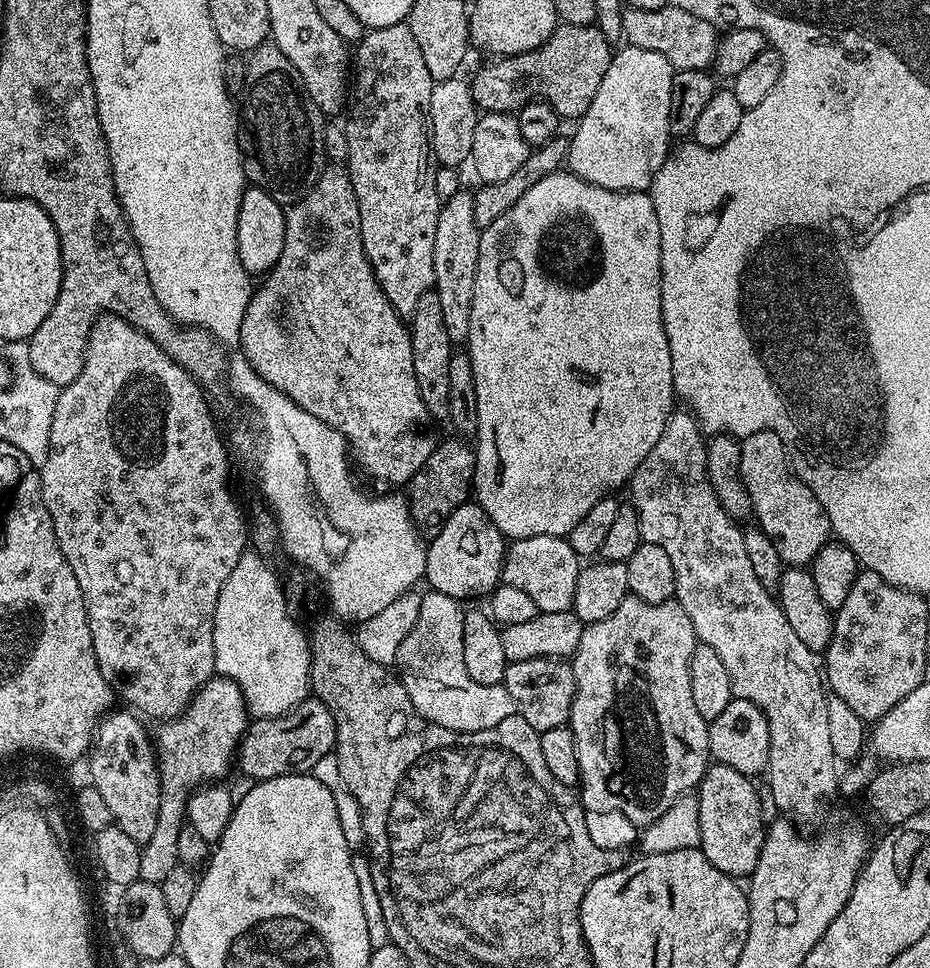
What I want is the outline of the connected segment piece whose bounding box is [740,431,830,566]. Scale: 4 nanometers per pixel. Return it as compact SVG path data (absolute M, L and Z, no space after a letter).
M755 432L740 440L742 482L750 494L755 523L774 542L780 559L788 566L808 566L830 539L822 502L796 475L784 443L773 432Z

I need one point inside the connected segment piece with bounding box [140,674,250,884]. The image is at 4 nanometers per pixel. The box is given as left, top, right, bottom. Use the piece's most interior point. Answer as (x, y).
(199, 747)

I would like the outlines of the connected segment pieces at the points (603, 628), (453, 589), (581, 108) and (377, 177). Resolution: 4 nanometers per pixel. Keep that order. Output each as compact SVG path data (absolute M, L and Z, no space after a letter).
M629 594L620 603L618 610L610 614L610 618L602 618L602 622L594 622L585 627L575 655L570 660L576 683L570 727L580 771L579 801L587 801L587 805L595 809L620 808L620 811L627 812L636 825L647 826L658 818L662 818L662 814L666 814L666 810L674 806L679 796L691 793L699 785L700 779L704 777L704 770L710 763L710 753L708 750L709 721L704 720L702 714L698 714L698 709L694 706L694 698L690 698L690 654L694 654L697 643L694 626L690 618L686 618L686 610L682 610L682 606L677 604L675 599L661 604L651 604L642 602L642 598Z
M475 502L458 506L458 510L454 510L454 514L450 514L450 518L446 518L444 525L431 537L427 550L424 580L431 591L467 602L475 596L487 597L501 583L506 537Z
M560 24L542 46L517 56L493 59L493 64L471 77L472 97L484 112L511 113L529 100L545 100L562 118L579 118L594 102L613 55L607 38L593 25Z
M407 22L394 26L382 26L365 31L354 48L354 87L350 92L350 111L347 113L348 122L343 125L346 142L349 143L349 154L346 159L346 171L350 182L354 186L354 198L358 198L358 214L360 215L360 229L362 230L362 244L366 250L366 258L394 310L402 318L411 317L414 302L422 298L422 294L433 291L436 279L434 278L434 230L438 230L438 214L442 203L436 192L436 182L430 164L430 133L428 131L428 107L433 81L430 70L426 70L426 61L422 58L422 50L418 50L418 42L414 42L414 34L410 34Z

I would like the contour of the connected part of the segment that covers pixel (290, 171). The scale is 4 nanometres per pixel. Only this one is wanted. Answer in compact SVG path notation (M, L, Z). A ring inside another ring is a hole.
M271 42L259 44L246 60L246 82L242 99L244 105L238 108L240 130L240 157L244 159L244 174L249 185L266 190L281 206L291 206L299 202L318 182L326 167L323 132L326 117L320 107L312 101L298 70Z

